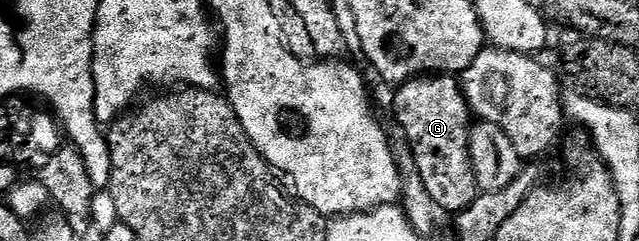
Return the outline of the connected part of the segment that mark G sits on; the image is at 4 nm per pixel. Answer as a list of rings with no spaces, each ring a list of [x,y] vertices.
[[[447,73],[407,80],[395,95],[395,119],[403,130],[406,146],[415,158],[415,169],[440,212],[466,210],[481,194],[467,148],[473,115],[458,78]]]

